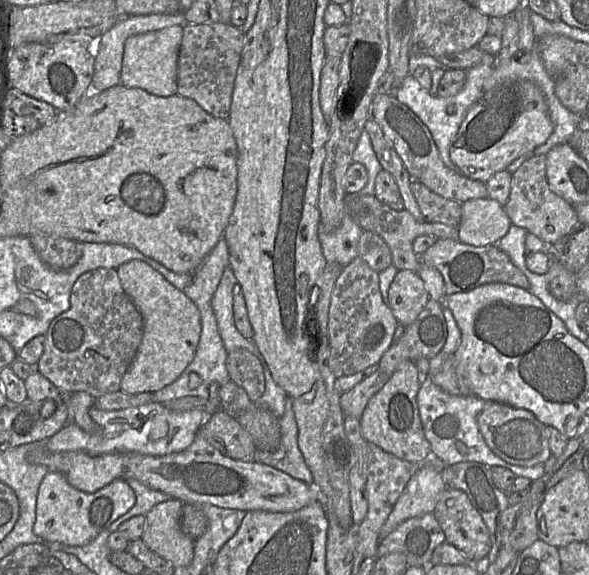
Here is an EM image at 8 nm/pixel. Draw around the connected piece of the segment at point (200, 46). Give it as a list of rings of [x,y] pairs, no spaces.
[[[186,24],[178,56],[177,94],[194,100],[213,117],[227,120],[244,34],[231,24]]]

